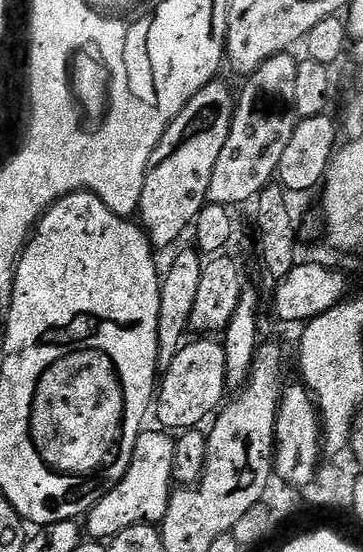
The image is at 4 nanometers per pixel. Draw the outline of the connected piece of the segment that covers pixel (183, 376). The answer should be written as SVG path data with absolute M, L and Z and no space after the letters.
M199 337L196 343L188 342L186 345L179 348L179 352L177 353L177 357L173 360L168 367L162 372L161 375L161 382L158 384L157 387L157 398L154 400L153 403L153 415L156 415L159 418L158 426L163 429L171 429L167 427L179 427L178 429L195 429L200 426L199 422L202 419L210 420L212 416L216 414L220 410L221 404L224 402L223 394L229 391L227 386L227 374L225 373L225 349L223 348L222 342L216 341L215 343L213 340L214 338L211 337Z

